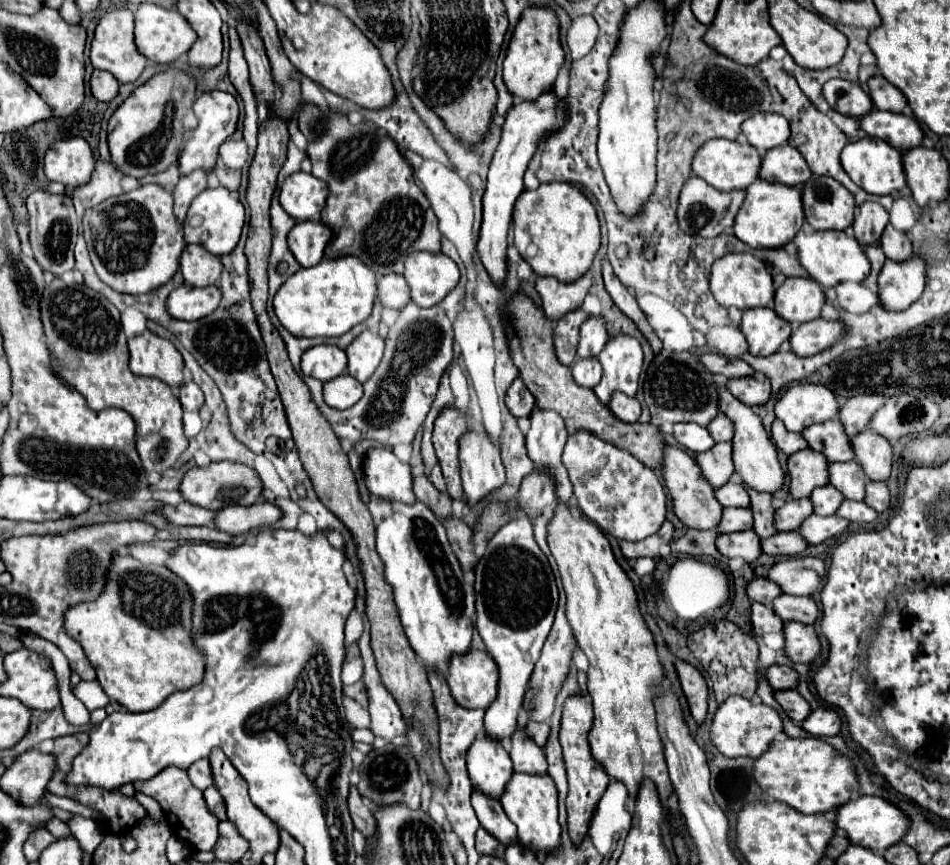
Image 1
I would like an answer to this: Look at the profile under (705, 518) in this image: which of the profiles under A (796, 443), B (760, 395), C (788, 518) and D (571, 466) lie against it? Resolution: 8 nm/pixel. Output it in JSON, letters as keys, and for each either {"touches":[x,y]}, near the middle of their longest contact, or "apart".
{"A":"apart","B":"apart","C":"apart","D":{"touches":[661,481]}}

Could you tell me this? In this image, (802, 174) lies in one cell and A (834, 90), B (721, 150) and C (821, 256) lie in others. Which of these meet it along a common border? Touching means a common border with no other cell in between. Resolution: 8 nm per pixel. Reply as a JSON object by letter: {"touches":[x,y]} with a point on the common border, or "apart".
{"A":"apart","B":{"touches":[760,165]},"C":"apart"}

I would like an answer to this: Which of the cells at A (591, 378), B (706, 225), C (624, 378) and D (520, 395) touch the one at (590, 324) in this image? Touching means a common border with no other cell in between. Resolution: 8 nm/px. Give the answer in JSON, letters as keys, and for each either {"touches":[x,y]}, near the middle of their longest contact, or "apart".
{"A":{"touches":[586,357]},"B":"apart","C":{"touches":[603,347]},"D":"apart"}

